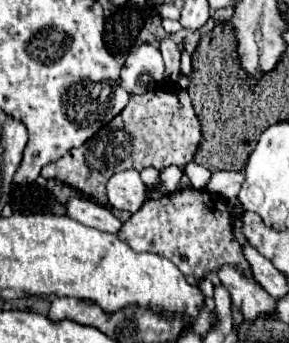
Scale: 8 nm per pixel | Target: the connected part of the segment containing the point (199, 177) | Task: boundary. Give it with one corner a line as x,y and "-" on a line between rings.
194,161
188,163
184,167
184,171
186,171
186,175
188,175
188,179
190,179
190,183
192,183
194,189
204,189
206,183
208,183
208,179
210,179
210,175
212,175
206,167
198,167

